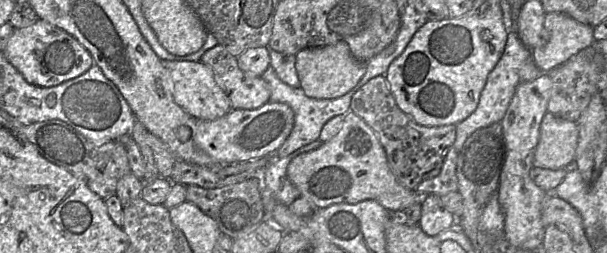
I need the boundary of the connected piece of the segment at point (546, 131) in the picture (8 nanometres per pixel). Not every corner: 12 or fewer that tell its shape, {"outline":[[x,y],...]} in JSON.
{"outline":[[546,112],[534,167],[565,168],[575,159],[576,122]]}

